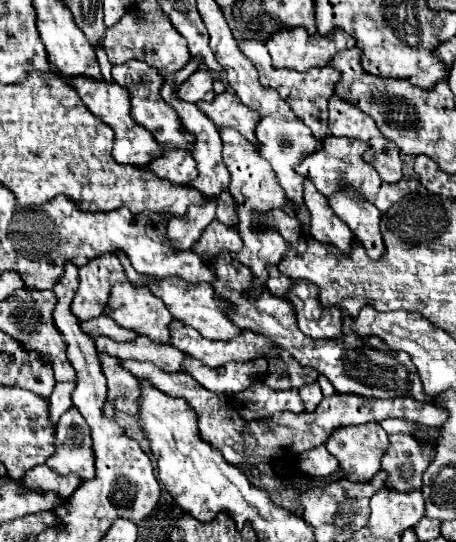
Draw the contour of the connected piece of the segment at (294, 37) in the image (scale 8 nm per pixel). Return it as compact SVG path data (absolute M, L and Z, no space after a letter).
M280 29L264 41L270 51L272 65L278 69L308 71L312 67L328 65L328 61L340 51L334 35L308 35L300 29Z

